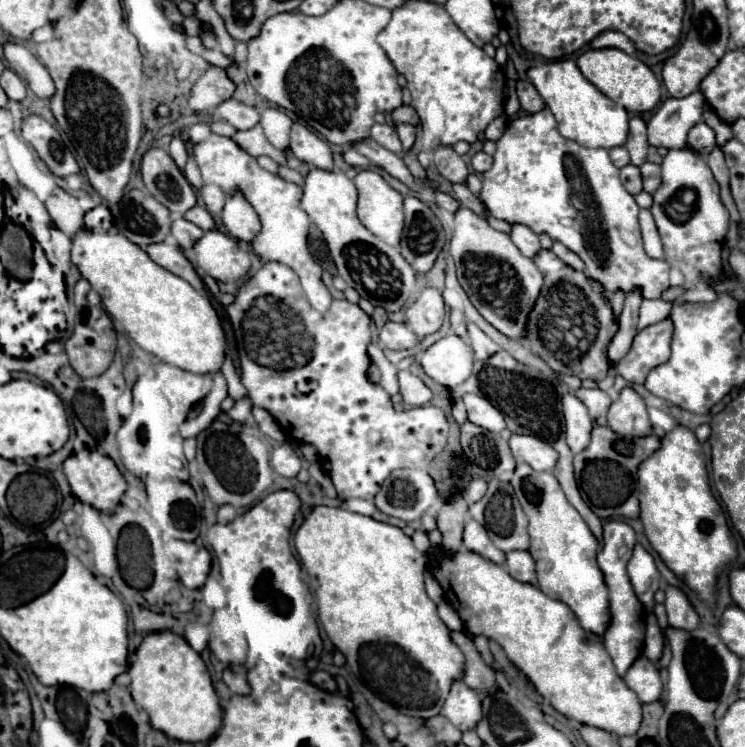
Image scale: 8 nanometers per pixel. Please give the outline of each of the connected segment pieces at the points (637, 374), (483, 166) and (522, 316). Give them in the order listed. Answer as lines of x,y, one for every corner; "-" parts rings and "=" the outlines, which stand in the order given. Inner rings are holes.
669,318
637,332
631,350
619,360
616,372
627,382
643,384
651,368
665,364
671,356
673,322
=
477,152
473,156
473,162
471,164
473,164
475,172
487,172
491,168
491,164
493,164
493,156
489,156
485,152
=
469,208
455,212
455,228
449,254
457,264
457,278
479,314
509,338
525,338
525,320
543,286
535,262
519,252
509,234
499,232

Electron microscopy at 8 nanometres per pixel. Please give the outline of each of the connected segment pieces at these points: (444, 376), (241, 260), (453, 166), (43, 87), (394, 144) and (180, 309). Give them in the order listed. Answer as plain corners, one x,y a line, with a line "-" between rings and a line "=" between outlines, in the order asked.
445,336
419,356
419,364
427,376
451,388
469,378
473,352
461,336
=
218,230
205,232
193,252
197,266
219,282
239,280
251,266
249,254
239,248
237,240
=
439,146
433,154
433,164
449,182
465,182
467,166
451,146
=
7,42
5,44
5,58
9,62
9,68
21,76
29,88
33,90
35,96
49,100
55,92
53,80
47,72
47,68
21,44
17,42
=
373,124
371,128
371,138
377,140
383,148
395,152
395,154
401,154
403,152
403,146
401,146
401,140
397,136
397,130
389,124
=
81,228
73,236
71,262
101,296
103,308
145,352
187,372
217,372
223,362
223,328
211,302
183,278
157,266
145,250
121,234
99,234

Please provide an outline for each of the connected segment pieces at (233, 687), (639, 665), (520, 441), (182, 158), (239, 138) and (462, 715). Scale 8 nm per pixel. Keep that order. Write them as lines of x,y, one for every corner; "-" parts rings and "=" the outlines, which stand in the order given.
225,670
223,672
223,682
227,684
227,688
231,690
231,694
239,694
239,696
245,696
249,694
249,684
247,684
247,678
233,672
233,670
=
645,656
637,658
633,662
633,666
629,668
629,678
625,674
625,684
637,694
641,704
649,704
659,700
661,696
661,678
659,678
659,670
655,668
655,664
651,660
647,660
=
513,434
509,438
509,448
515,460
527,462
533,470
551,470
557,462
557,452
535,436
=
175,136
175,138
171,140
171,148
169,148
169,154
173,156
175,164
177,164
177,166
183,170
185,162
187,162
187,156
185,156
185,142
183,142
179,136
=
255,126
251,130
239,130
239,132
235,132
233,142
237,146
241,146
245,152
249,152
253,158
265,154
265,156
273,158
277,164
285,164
285,154
269,144
269,140
265,138
261,126
=
463,680
451,684
443,714
461,730
471,730
481,720
481,696
471,690

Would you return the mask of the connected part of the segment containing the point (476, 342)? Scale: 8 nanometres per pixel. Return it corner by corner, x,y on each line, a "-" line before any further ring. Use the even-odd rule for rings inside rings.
469,324
467,330
469,330
469,342
473,346
477,360
487,360
489,356
493,356
493,352
499,350
499,346
489,336
485,336
475,324

